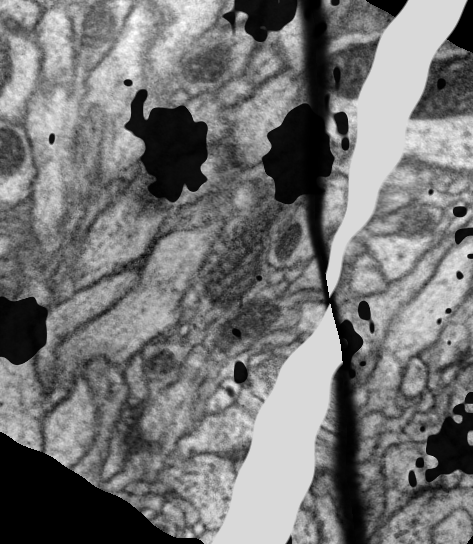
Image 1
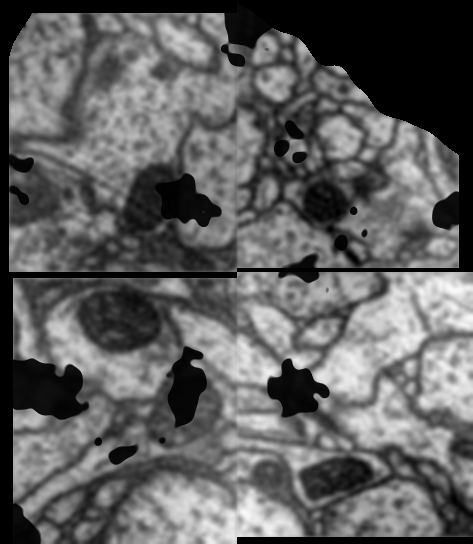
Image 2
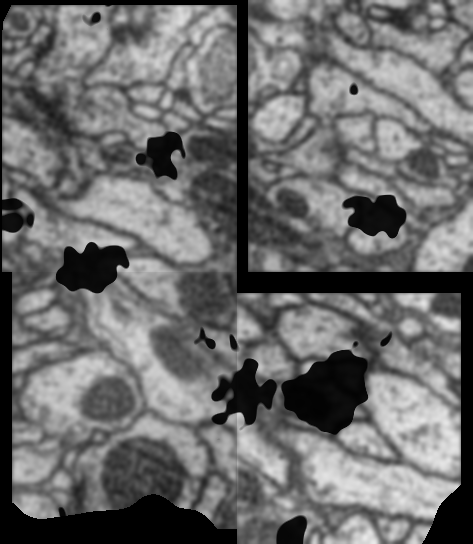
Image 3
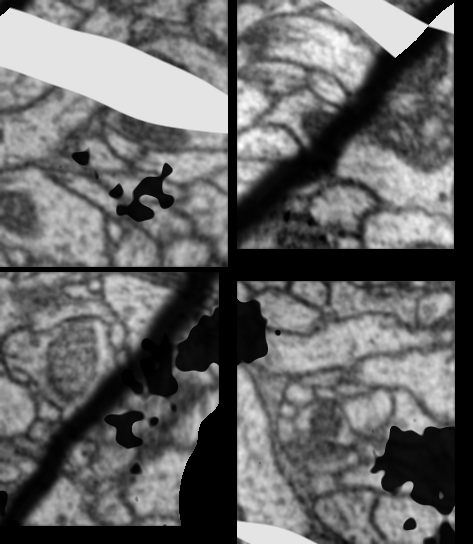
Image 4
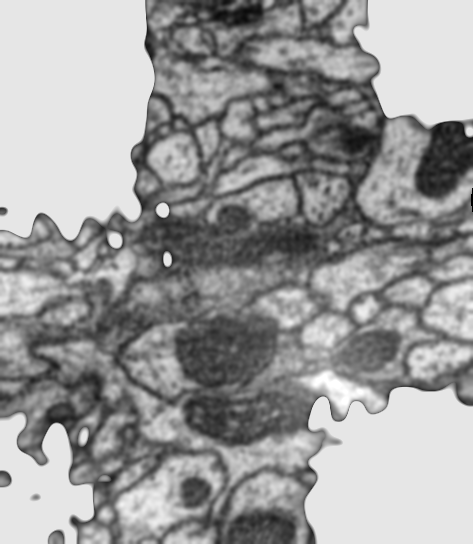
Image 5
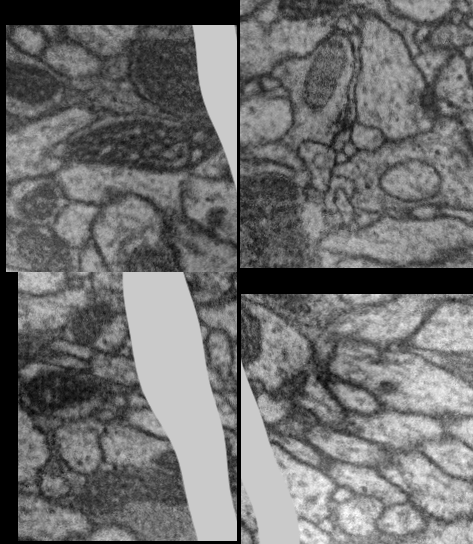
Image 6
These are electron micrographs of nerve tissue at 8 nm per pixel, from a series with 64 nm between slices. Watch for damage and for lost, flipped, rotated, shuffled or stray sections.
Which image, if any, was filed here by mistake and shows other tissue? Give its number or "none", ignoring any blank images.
2

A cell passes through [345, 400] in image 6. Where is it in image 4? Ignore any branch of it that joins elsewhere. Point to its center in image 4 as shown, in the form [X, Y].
[125, 148]

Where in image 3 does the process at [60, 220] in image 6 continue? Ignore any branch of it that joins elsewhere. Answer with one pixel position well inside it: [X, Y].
[229, 462]

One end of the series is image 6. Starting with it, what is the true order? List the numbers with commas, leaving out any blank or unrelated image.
6, 5, 4, 3, 1

